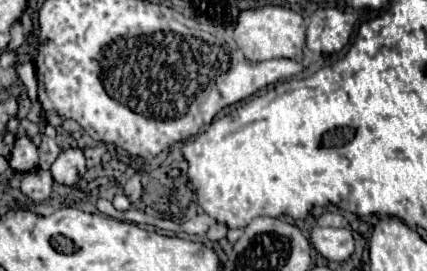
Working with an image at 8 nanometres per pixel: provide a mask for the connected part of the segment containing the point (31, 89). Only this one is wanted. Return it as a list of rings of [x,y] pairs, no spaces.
[[[24,63],[18,67],[18,75],[22,79],[22,83],[28,89],[28,97],[30,101],[36,103],[36,73],[34,73],[34,65],[32,63]]]

